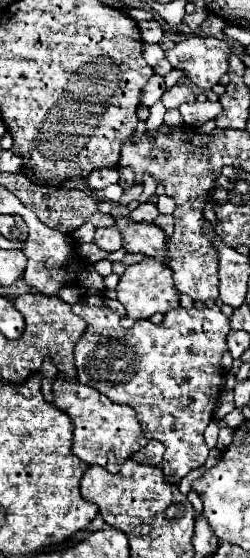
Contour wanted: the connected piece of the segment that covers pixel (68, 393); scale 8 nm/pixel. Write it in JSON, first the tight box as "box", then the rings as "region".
{"box":[53,377,147,473],"region":[[[57,377],[53,383],[53,405],[71,417],[73,423],[71,451],[87,465],[101,465],[107,467],[111,473],[117,473],[125,459],[129,459],[135,451],[147,445],[147,439],[141,431],[135,411],[129,405],[115,403],[107,399],[103,393],[91,387],[83,387],[77,381],[69,383],[63,377]]]}

